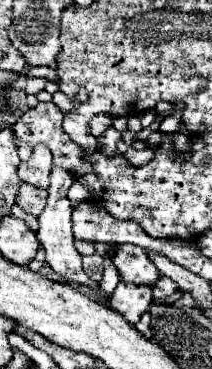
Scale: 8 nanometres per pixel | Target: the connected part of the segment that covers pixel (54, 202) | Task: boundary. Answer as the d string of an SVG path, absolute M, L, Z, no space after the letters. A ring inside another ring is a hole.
M54 167L54 171L50 173L50 187L48 187L48 203L46 203L46 207L44 207L44 211L40 213L40 217L38 217L38 221L40 221L40 229L38 229L38 233L36 233L36 237L38 237L38 241L44 245L44 249L46 249L46 261L48 261L48 265L56 271L56 273L60 273L64 279L68 279L68 281L72 281L72 283L80 283L80 285L84 285L84 287L88 287L88 289L94 289L94 291L98 291L100 287L98 287L98 281L94 281L94 279L90 279L84 271L82 271L82 255L76 251L76 247L74 247L74 235L72 235L72 205L70 205L70 199L66 197L66 191L68 191L68 187L74 183L74 179L72 179L72 175L66 171L66 169L62 169L62 167Z

